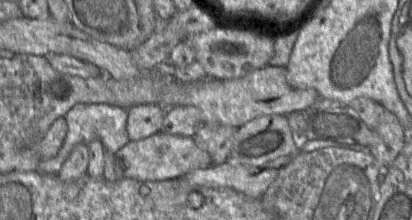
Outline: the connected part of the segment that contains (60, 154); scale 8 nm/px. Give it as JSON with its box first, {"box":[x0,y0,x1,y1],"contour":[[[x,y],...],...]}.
{"box":[37,103,130,175],"contour":[[[77,103],[69,109],[65,119],[67,122],[67,133],[63,144],[54,157],[40,161],[37,171],[41,173],[57,175],[72,148],[78,143],[87,145],[89,142],[98,139],[103,144],[104,150],[115,154],[130,141],[126,130],[127,109],[125,108],[105,103]]]}

